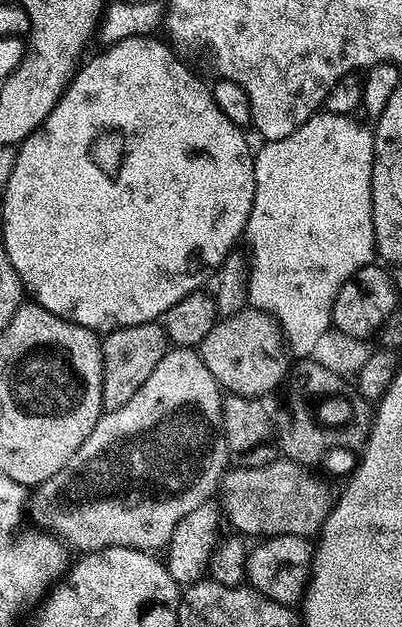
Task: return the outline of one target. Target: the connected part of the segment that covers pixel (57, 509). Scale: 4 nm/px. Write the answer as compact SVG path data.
M177 346L169 348L166 356L162 356L162 360L158 360L158 368L154 368L154 372L150 372L146 384L142 384L142 388L138 388L138 392L134 392L134 396L130 396L130 400L126 400L126 404L122 404L122 408L101 413L94 432L90 432L90 436L82 444L82 448L78 448L78 452L74 452L74 456L70 456L68 463L57 474L50 476L50 480L46 480L31 491L26 502L26 514L27 517L32 517L32 522L36 525L33 527L39 528L43 533L49 534L53 538L59 538L65 547L71 548L73 551L75 551L74 549L80 550L76 552L105 550L107 546L160 552L167 547L168 541L174 536L174 528L182 520L182 516L194 512L194 508L198 508L198 504L209 501L215 490L217 493L229 466L230 455L222 428L222 391L220 386L214 380L214 376L210 376L210 368L206 368L199 349Z

